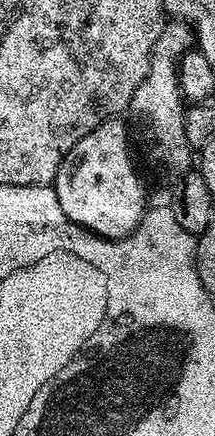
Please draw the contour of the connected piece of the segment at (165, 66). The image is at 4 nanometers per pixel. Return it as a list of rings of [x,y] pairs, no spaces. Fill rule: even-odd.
[[[172,20],[165,25],[163,32],[158,36],[158,44],[154,44],[154,52],[150,60],[150,68],[146,72],[146,80],[138,84],[132,97],[130,107],[131,121],[134,130],[140,133],[140,142],[148,149],[148,154],[160,166],[168,170],[184,172],[189,169],[188,161],[193,161],[194,150],[186,140],[184,127],[184,112],[186,103],[180,97],[178,72],[176,67],[185,50],[193,45],[194,34],[187,22]]]

